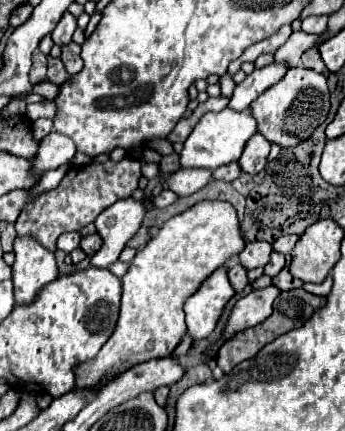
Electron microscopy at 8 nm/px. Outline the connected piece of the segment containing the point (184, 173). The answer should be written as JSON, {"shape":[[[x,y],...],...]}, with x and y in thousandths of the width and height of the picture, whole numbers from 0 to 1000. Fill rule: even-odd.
{"shape":[[[525,390],[513,404],[496,404],[478,413],[478,432],[507,445],[519,459],[554,455],[559,445],[600,432],[612,418],[612,394],[594,390]]]}

